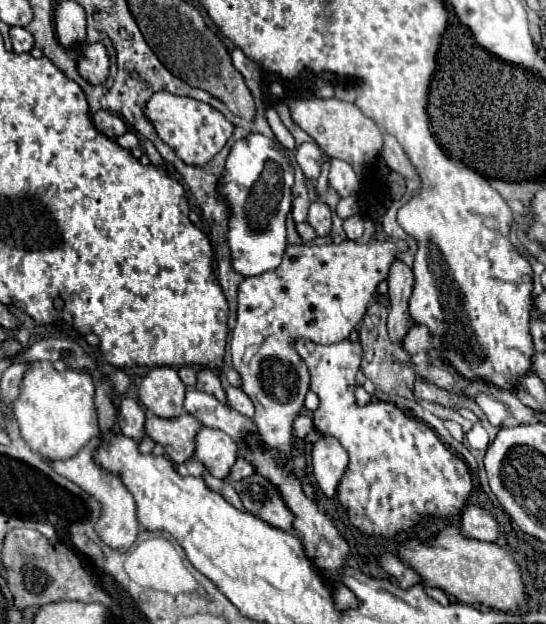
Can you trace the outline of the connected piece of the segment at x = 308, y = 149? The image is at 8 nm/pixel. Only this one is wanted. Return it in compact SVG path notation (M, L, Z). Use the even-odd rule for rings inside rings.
M303 143L297 149L295 161L297 161L297 165L301 167L301 171L307 177L317 179L319 171L321 171L321 163L323 163L323 153L321 153L321 149L319 149L317 143Z

